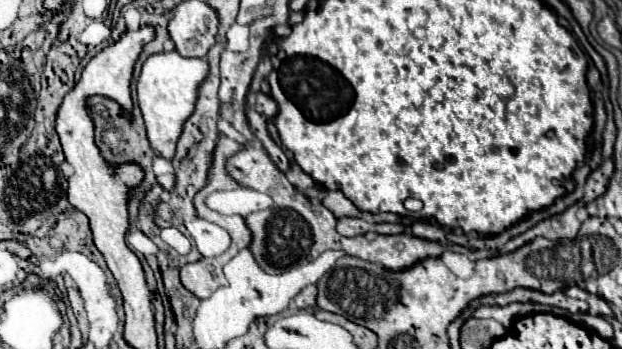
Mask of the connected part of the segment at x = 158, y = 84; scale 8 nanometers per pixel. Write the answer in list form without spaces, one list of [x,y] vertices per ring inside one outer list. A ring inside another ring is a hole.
[[[163,51],[151,55],[141,69],[137,81],[139,107],[147,125],[147,137],[151,145],[165,157],[173,159],[177,139],[181,137],[183,123],[193,115],[199,87],[209,75],[209,63],[205,57],[183,57],[177,51]]]

